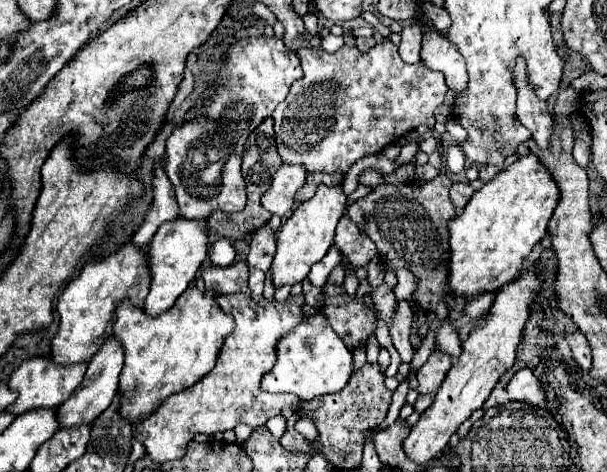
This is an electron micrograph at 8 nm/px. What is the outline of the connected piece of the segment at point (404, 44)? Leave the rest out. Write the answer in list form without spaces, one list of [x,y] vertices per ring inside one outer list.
[[[409,24],[403,28],[401,32],[401,44],[399,44],[399,54],[403,58],[403,62],[407,64],[415,64],[419,62],[419,52],[421,52],[421,34],[423,34],[423,28],[415,26],[415,24]]]

